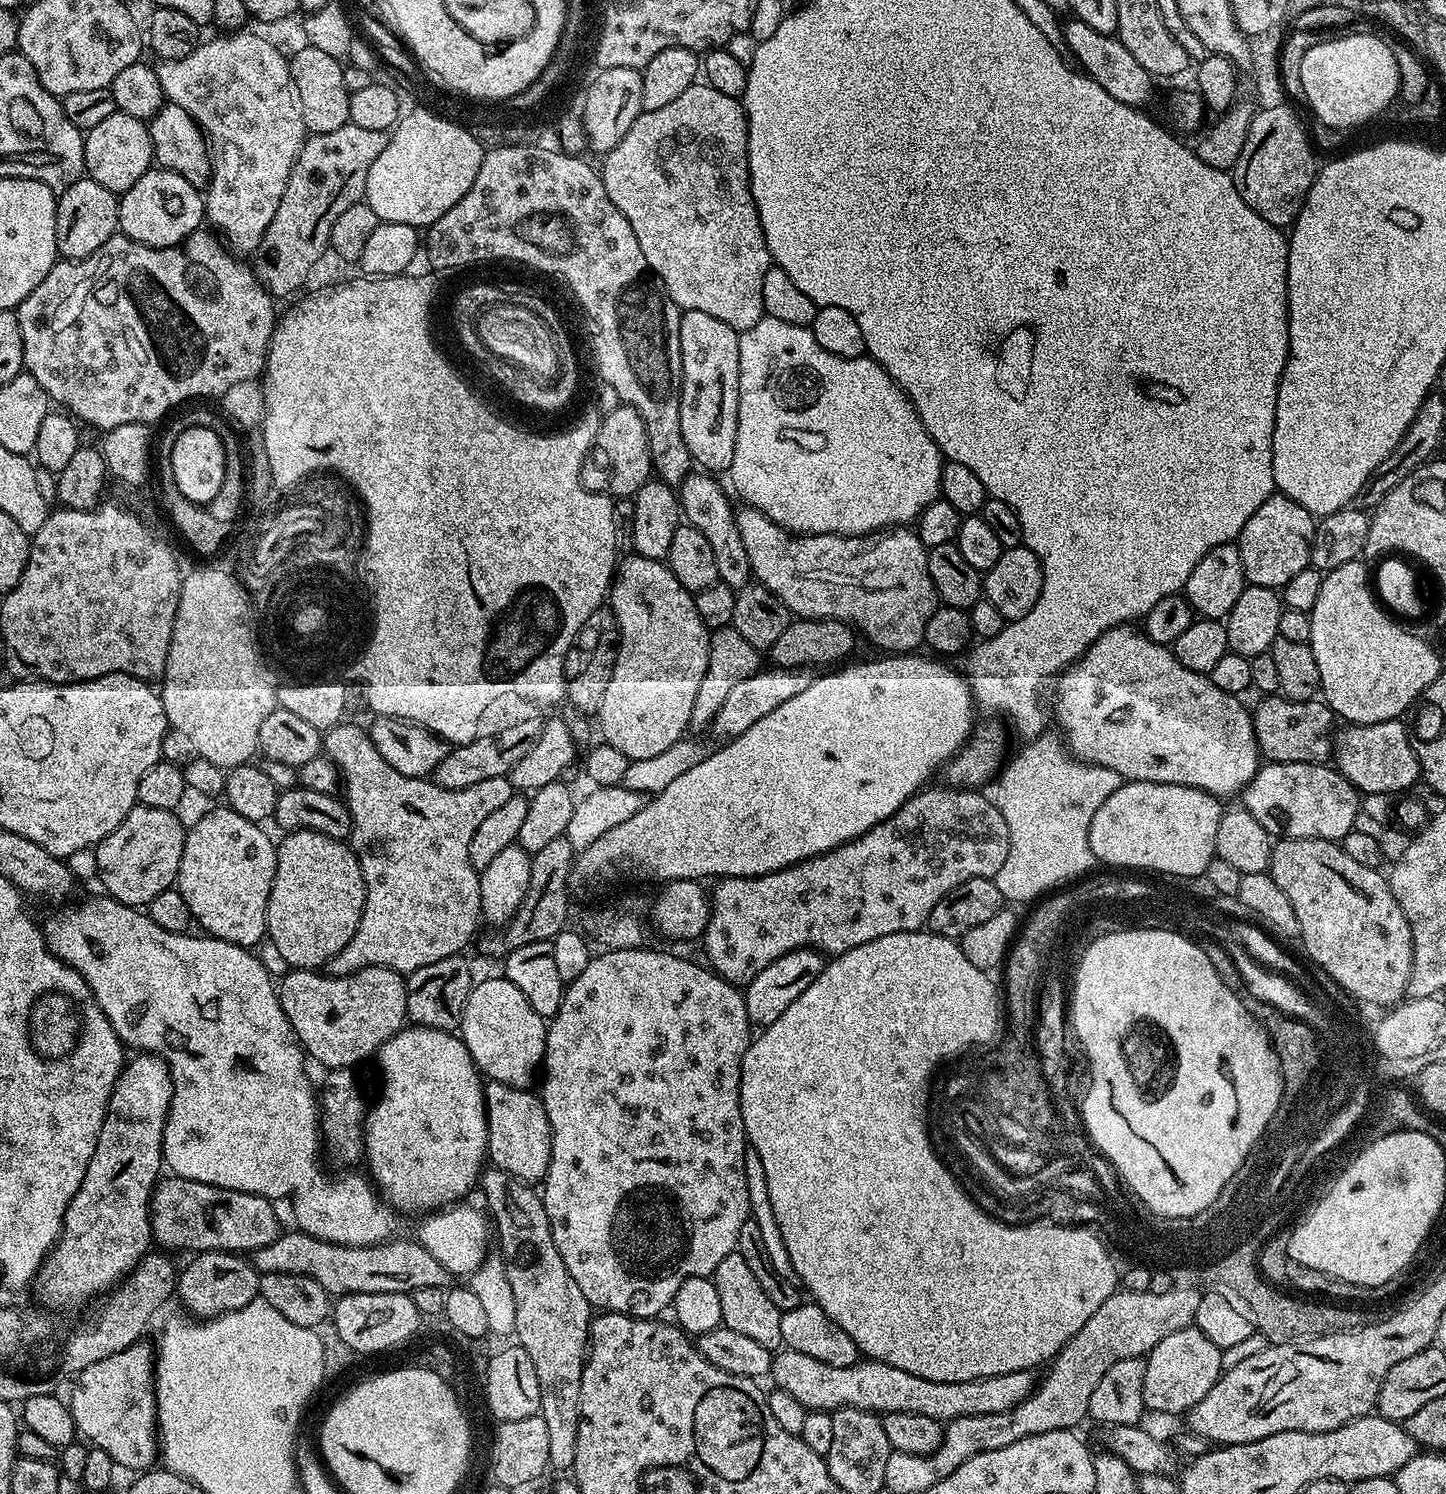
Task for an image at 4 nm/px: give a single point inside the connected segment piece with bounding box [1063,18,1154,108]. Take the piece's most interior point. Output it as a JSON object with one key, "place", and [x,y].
{"place":[1103,58]}

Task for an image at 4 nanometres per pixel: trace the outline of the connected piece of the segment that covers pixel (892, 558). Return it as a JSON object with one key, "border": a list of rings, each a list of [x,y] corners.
{"border":[[[741,507],[736,514],[738,534],[746,542],[746,554],[752,563],[753,577],[770,594],[787,606],[796,618],[809,620],[843,620],[852,625],[861,637],[884,648],[888,654],[912,654],[924,644],[926,622],[935,614],[938,597],[930,578],[928,549],[908,526],[893,526],[887,530],[868,532],[864,536],[797,534],[776,524],[756,508]]]}

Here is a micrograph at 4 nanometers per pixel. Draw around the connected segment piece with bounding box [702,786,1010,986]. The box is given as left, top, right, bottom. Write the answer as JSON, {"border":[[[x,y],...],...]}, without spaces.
{"border":[[[955,786],[932,787],[925,787],[910,797],[889,820],[883,820],[870,830],[866,830],[858,838],[854,838],[834,850],[823,852],[814,858],[803,860],[794,866],[771,872],[765,876],[751,876],[750,878],[726,876],[717,879],[715,881],[716,889],[711,889],[710,892],[712,913],[702,937],[704,952],[708,955],[709,960],[707,963],[712,971],[730,984],[746,986],[759,972],[766,970],[766,966],[770,966],[770,962],[782,958],[782,954],[792,952],[796,948],[815,948],[824,954],[839,954],[846,950],[854,950],[854,946],[874,942],[874,938],[882,938],[886,934],[914,932],[927,925],[930,910],[934,910],[934,906],[938,906],[938,902],[942,902],[942,898],[946,898],[946,894],[950,894],[950,890],[962,886],[962,882],[966,882],[970,878],[994,878],[998,874],[998,870],[1002,870],[1002,866],[1006,862],[1006,854],[1010,854],[1010,830],[1006,826],[1006,818],[1002,818],[1002,814],[989,797],[987,800],[983,796],[985,794],[983,791],[965,790]]]}

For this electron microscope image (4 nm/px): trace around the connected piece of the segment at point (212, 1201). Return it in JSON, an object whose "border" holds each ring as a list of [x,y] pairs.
{"border":[[[180,1176],[167,1179],[157,1183],[150,1205],[152,1238],[161,1249],[177,1248],[187,1254],[251,1254],[262,1246],[270,1246],[270,1242],[282,1235],[280,1220],[276,1217],[277,1205],[264,1196],[183,1180]]]}

